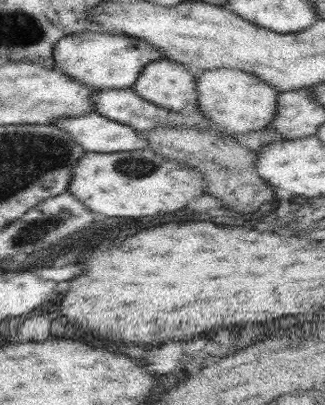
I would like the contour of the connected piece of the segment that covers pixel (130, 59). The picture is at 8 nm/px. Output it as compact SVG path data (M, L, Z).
M91 31L62 37L53 50L54 68L71 76L76 82L98 89L125 89L136 82L138 75L149 62L166 59L151 44L126 35L94 33Z

